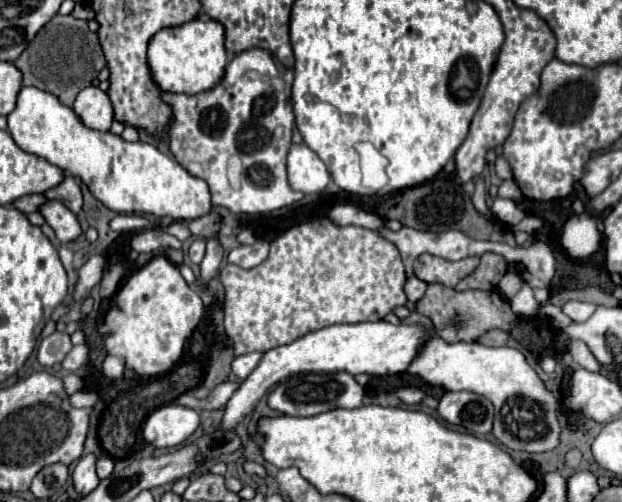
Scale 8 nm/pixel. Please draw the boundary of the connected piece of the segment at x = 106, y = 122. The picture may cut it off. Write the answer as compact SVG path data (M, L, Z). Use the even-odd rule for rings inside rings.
M86 87L74 101L74 111L80 115L86 127L96 131L108 131L114 121L112 101L100 87Z

